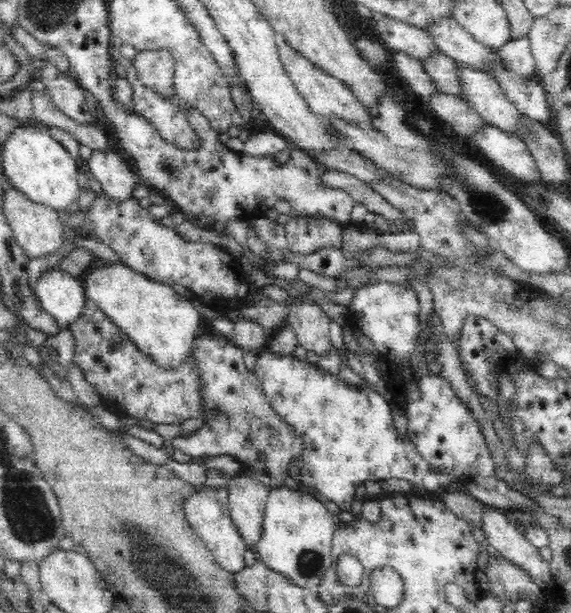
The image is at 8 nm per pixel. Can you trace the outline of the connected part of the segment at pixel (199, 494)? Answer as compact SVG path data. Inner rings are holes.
M203 484L182 501L183 517L191 530L213 553L215 560L229 571L236 572L244 565L243 557L249 544L244 540L238 528L231 520L227 509L227 490L224 485Z

